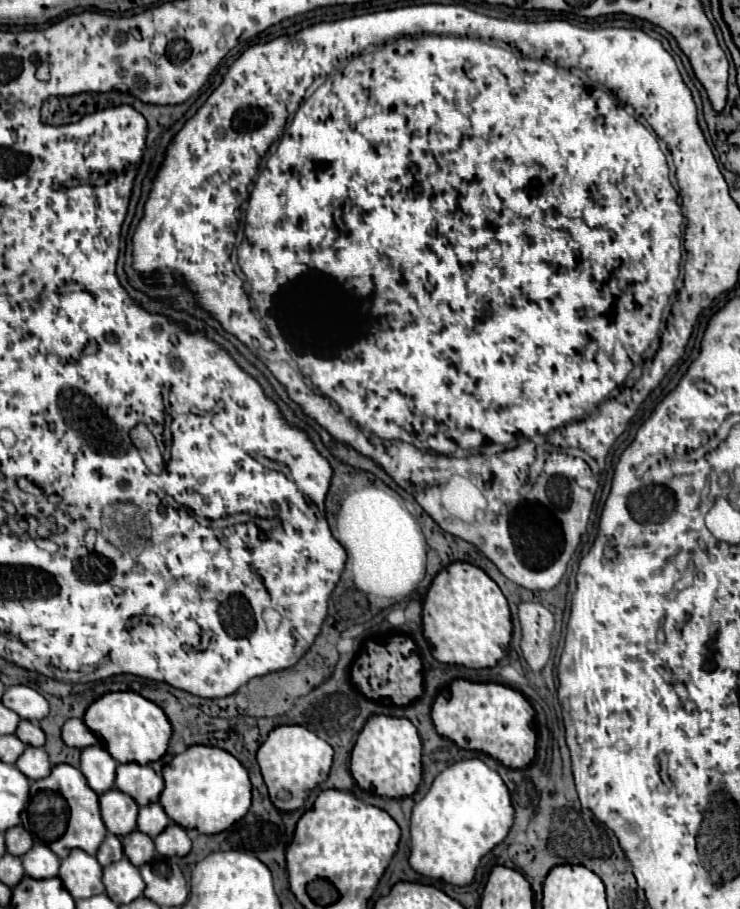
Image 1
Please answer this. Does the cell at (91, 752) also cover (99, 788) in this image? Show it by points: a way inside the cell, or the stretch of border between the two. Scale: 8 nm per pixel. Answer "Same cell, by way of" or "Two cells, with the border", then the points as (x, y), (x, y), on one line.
Same cell, by way of (93, 770)

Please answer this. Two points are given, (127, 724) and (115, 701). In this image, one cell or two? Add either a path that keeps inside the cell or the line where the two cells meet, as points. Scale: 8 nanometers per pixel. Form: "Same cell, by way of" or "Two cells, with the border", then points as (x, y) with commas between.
Same cell, by way of (118, 713)

